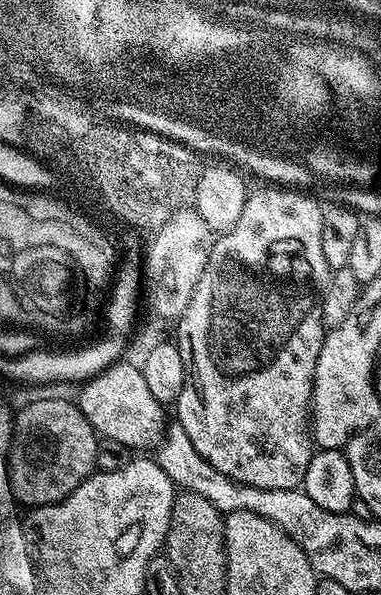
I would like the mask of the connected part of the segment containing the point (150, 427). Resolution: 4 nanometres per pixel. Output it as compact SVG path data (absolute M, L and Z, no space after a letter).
M124 359L117 360L96 376L85 380L78 389L78 404L82 415L86 415L100 437L118 439L118 443L130 451L152 451L164 440L165 406L160 405L154 395L150 395L146 379L140 374L139 368L135 364L127 365Z

